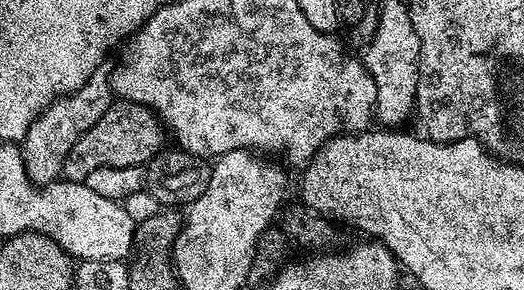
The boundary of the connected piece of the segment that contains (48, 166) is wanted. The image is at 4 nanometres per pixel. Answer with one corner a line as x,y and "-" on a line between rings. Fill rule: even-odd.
105,67
98,68
80,86
80,90
69,92
66,96
61,96
58,100
52,101
44,111
32,122
32,126
26,131
26,135
20,141
22,157
25,160
26,173
30,176
30,181
36,186
49,186
62,176
62,167
76,142
104,114
109,110
112,103
112,80
106,72

